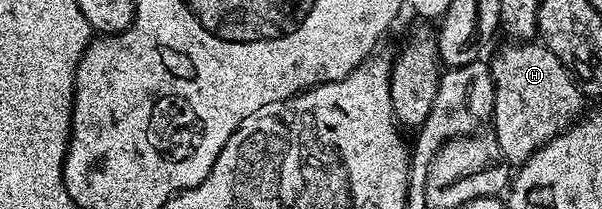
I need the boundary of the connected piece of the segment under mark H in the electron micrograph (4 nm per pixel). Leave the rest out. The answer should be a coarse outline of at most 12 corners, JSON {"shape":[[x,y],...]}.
{"shape":[[521,41],[489,63],[492,134],[527,162],[582,114],[555,53]]}

